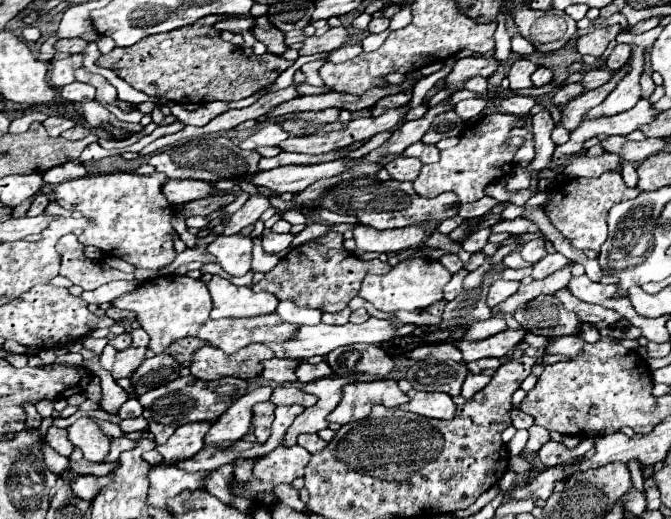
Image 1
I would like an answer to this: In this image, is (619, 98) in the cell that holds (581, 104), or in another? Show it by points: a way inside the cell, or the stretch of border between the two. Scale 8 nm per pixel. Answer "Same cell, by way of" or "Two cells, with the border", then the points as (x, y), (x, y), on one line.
Two cells, with the border (582, 121), (583, 116), (591, 108), (601, 104), (617, 87), (617, 84), (623, 80), (624, 75), (628, 74), (629, 63)

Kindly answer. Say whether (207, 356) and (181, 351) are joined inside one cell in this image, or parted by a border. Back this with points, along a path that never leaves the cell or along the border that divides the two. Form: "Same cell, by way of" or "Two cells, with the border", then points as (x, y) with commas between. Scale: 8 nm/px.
Two cells, with the border (189, 367), (193, 352), (207, 344)

